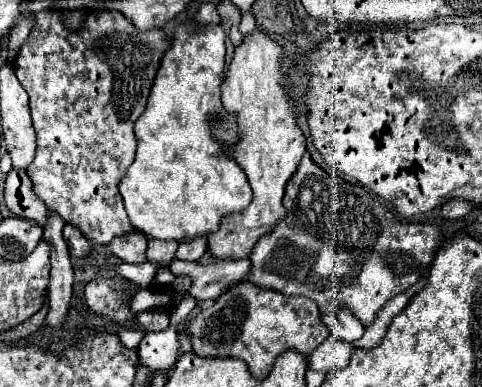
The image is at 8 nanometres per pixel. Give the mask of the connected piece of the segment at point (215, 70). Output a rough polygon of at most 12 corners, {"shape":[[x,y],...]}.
{"shape":[[181,23],[119,183],[151,239],[209,235],[251,199],[225,153],[225,31]]}

